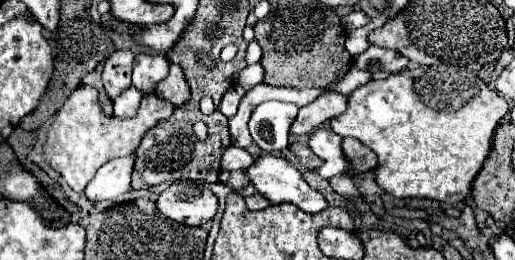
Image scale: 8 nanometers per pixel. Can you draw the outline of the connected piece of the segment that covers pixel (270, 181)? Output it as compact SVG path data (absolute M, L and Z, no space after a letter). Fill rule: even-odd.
M264 154L264 156L258 156L254 158L254 162L242 170L246 174L246 178L250 180L250 184L264 196L268 198L270 204L280 204L280 202L292 202L296 204L298 208L302 208L304 212L308 214L314 214L314 212L322 212L324 208L328 208L328 202L326 198L314 190L304 178L302 174L298 172L298 168L288 162L286 158L280 158L280 156L274 156L274 154Z

